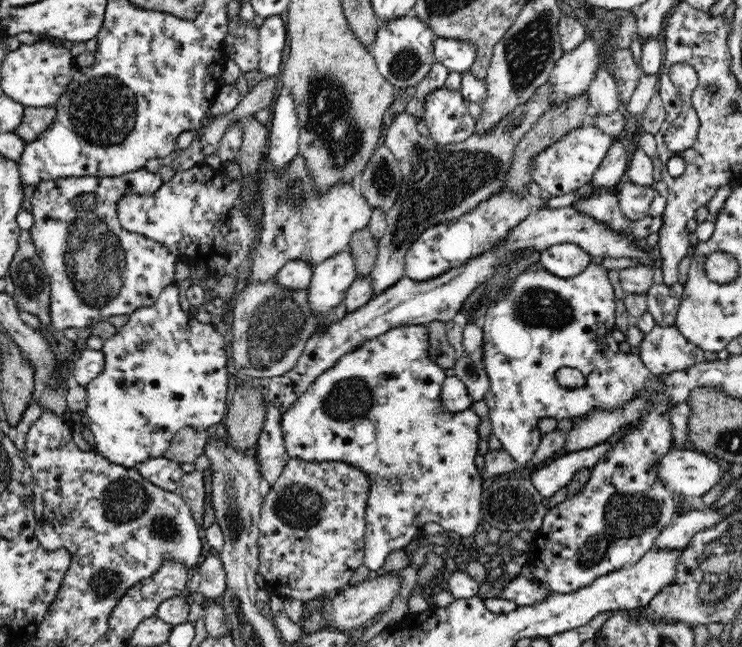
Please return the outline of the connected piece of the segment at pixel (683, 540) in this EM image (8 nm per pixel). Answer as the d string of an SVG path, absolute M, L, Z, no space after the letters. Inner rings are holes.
M715 509L687 510L676 515L672 523L660 532L654 547L682 550L690 545L696 534L707 529L716 529L724 520L725 517Z

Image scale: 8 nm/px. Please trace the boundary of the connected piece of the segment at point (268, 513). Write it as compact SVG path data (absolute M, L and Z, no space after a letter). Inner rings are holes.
M290 458L261 505L257 559L268 592L283 599L308 602L346 587L352 574L364 564L366 510L372 488L369 474L356 466L334 460Z

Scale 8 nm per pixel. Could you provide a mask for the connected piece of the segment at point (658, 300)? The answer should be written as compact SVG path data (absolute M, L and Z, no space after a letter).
M654 284L648 292L647 312L652 315L657 327L673 327L683 293L683 284Z

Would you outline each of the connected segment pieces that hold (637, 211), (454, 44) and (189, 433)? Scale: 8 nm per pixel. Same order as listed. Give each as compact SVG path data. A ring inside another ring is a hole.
M629 180L618 191L619 205L622 212L631 221L649 218L648 210L654 198L654 192L650 185L640 186Z
M439 37L434 44L435 59L456 72L470 71L478 57L477 45L468 40Z
M184 427L178 431L163 457L177 463L191 464L203 454L203 448L209 439L205 430L194 427Z

